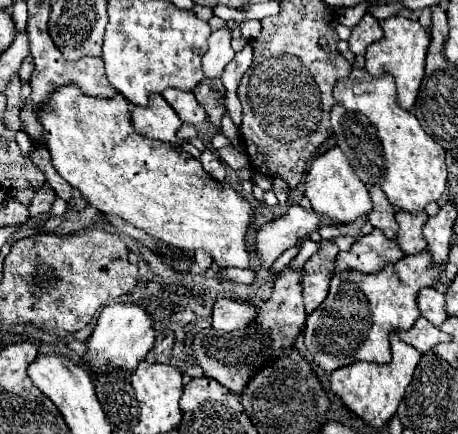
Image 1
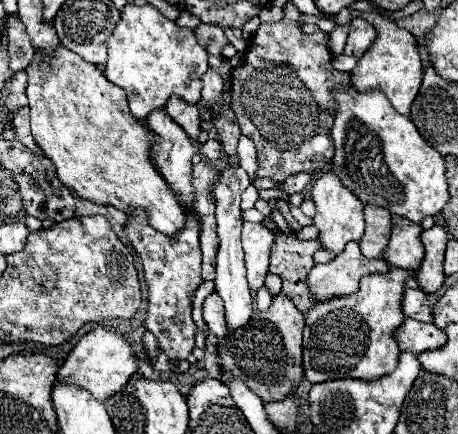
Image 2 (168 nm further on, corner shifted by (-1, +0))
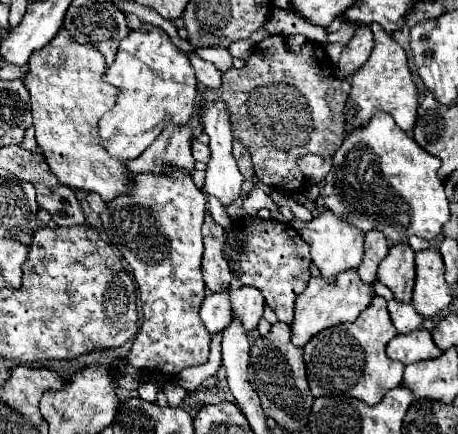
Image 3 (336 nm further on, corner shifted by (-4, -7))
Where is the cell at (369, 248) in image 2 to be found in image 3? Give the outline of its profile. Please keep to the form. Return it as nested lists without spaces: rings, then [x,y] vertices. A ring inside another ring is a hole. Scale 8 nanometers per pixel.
[[[370,231],[368,235],[364,235],[364,259],[358,269],[358,275],[364,283],[376,281],[376,269],[386,255],[388,255],[388,241],[380,231]]]

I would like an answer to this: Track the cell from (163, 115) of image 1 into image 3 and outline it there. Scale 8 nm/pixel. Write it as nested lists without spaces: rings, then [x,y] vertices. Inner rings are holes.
[[[172,169],[172,173],[168,171],[164,175],[154,175],[154,173],[136,175],[132,179],[130,191],[126,195],[108,201],[106,211],[100,213],[100,221],[108,239],[122,253],[128,267],[132,269],[142,301],[142,325],[134,345],[126,355],[128,363],[134,365],[136,369],[174,377],[186,367],[202,365],[208,361],[212,335],[208,333],[198,315],[206,291],[200,269],[204,251],[200,227],[204,222],[204,211],[206,211],[206,195],[194,185],[188,173]]]

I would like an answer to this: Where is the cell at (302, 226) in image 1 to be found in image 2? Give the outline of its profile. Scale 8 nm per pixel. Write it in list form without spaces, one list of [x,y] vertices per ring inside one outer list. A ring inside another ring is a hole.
[[[243,222],[243,250],[245,250],[245,266],[247,266],[247,280],[251,292],[257,292],[267,276],[269,256],[273,248],[275,232],[265,228],[265,224]]]

